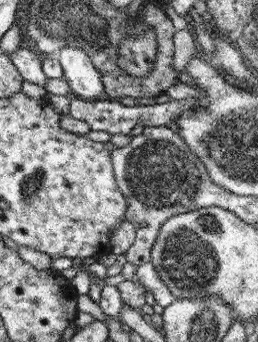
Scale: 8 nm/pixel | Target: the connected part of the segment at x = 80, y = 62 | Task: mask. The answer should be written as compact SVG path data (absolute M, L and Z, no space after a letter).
M64 47L56 53L56 59L62 65L64 79L68 81L72 95L78 99L104 99L102 81L98 69L92 65L88 53L78 47Z

